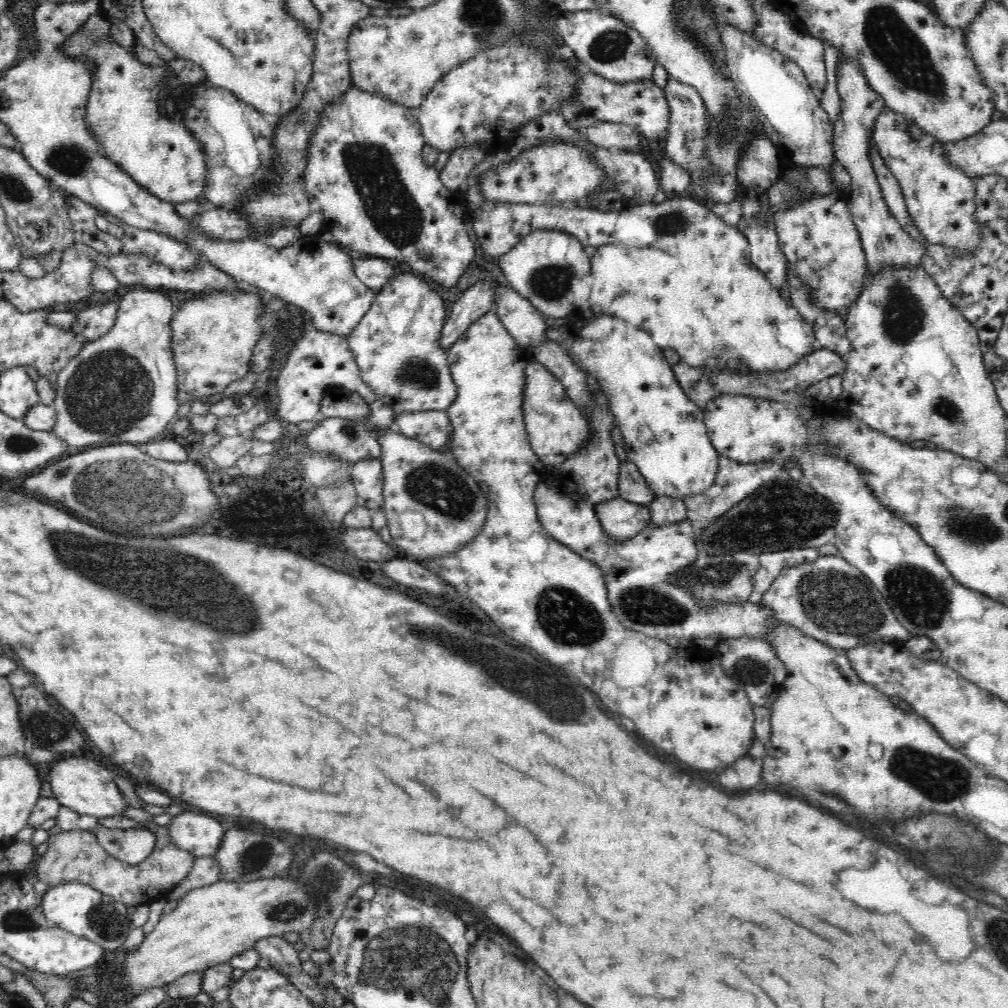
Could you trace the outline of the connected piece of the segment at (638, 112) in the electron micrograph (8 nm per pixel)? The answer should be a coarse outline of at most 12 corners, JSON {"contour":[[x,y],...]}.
{"contour":[[577,59],[583,115],[666,137],[664,90],[652,79],[620,84]]}

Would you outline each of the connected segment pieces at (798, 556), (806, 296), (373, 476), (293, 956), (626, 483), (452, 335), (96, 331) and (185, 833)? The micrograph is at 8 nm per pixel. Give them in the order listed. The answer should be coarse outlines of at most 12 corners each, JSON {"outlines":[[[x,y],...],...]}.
{"outlines":[[[818,548],[759,555],[747,601],[761,604],[784,568],[812,562]],[[787,264],[792,305],[810,324],[817,347],[840,356],[851,342],[844,314],[810,303],[810,294]],[[381,458],[351,466],[357,506],[383,509]],[[281,936],[253,949],[312,1003],[325,991],[303,968],[296,947]],[[619,464],[619,496],[638,505],[655,500],[638,467]],[[478,281],[452,304],[441,332],[449,349],[496,306],[493,284]],[[116,296],[76,312],[68,329],[86,343],[114,326]],[[182,811],[167,836],[196,857],[221,847],[222,822]]]}

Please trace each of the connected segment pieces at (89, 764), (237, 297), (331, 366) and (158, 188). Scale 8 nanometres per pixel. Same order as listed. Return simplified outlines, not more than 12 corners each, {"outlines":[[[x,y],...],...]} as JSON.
{"outlines":[[[75,754],[52,761],[61,806],[99,819],[128,808],[113,771]],[[266,292],[191,297],[174,313],[178,388],[244,378]],[[306,318],[277,379],[283,422],[320,415],[319,397],[347,389],[368,404],[347,336]],[[91,15],[66,42],[95,63],[85,117],[106,157],[160,200],[201,201],[204,150]]]}

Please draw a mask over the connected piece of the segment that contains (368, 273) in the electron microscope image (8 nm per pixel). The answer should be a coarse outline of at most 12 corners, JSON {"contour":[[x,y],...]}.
{"contour":[[355,255],[360,282],[375,291],[389,283],[398,266],[380,257]]}

